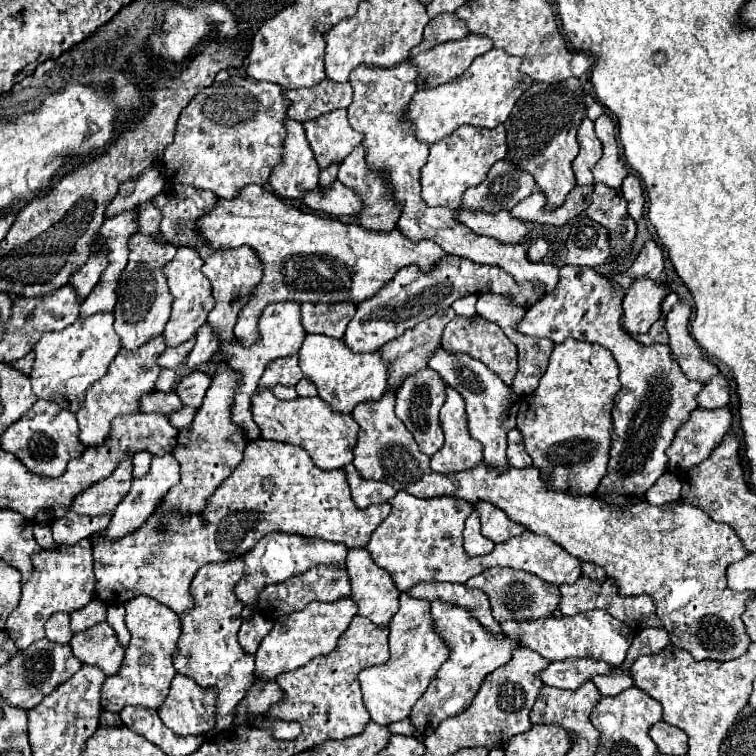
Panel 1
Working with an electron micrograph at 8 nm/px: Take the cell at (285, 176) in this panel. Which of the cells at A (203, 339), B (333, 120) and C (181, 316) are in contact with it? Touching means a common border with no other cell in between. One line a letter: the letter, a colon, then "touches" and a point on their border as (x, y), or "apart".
A: apart
B: touches (311, 147)
C: apart

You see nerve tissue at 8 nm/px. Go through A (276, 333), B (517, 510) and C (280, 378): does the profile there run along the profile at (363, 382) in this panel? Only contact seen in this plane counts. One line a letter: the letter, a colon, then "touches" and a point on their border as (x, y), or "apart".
A: touches (301, 343)
B: touches (369, 401)
C: touches (299, 365)

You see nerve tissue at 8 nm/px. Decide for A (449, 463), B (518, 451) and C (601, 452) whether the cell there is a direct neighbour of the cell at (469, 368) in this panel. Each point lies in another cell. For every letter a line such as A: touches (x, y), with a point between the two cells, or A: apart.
A: touches (466, 420)
B: touches (506, 446)
C: touches (517, 411)

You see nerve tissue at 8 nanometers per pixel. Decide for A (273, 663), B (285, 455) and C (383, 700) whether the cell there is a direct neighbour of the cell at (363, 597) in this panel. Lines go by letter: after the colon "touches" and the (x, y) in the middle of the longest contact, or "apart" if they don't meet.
A: touches (355, 603)
B: touches (357, 547)
C: touches (397, 610)

